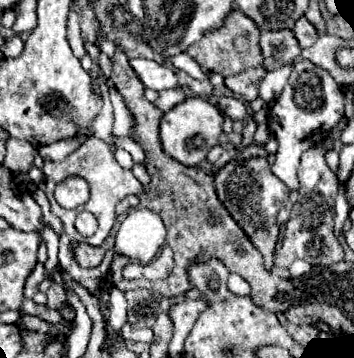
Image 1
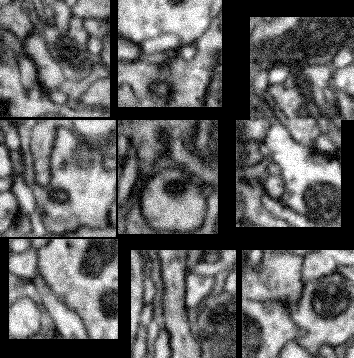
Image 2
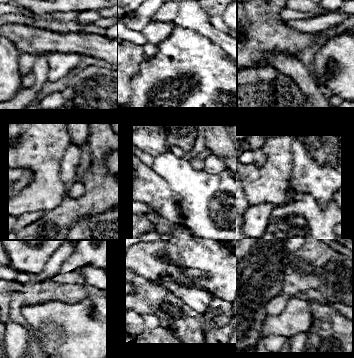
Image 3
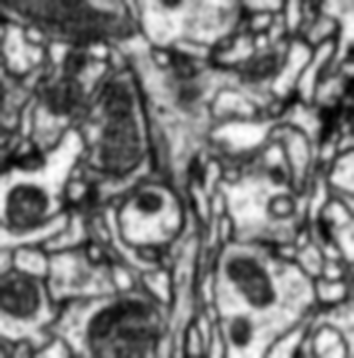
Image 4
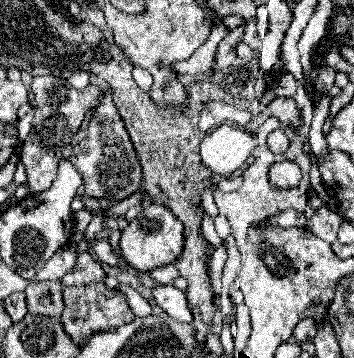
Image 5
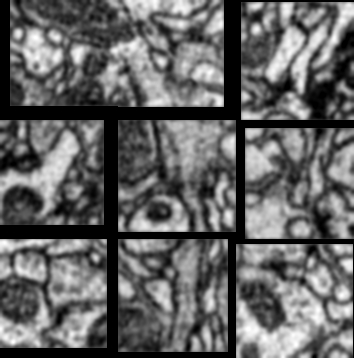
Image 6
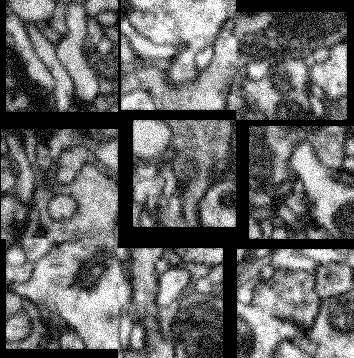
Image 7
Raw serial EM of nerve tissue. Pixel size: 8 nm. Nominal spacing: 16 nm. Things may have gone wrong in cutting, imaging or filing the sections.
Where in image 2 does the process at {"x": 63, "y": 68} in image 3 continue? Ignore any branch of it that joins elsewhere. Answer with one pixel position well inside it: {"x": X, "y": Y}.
{"x": 197, "y": 287}

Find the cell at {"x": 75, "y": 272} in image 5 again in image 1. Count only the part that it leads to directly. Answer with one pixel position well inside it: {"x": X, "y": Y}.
{"x": 246, "y": 83}

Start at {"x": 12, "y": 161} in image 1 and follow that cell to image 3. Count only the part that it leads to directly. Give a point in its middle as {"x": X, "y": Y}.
{"x": 155, "y": 31}

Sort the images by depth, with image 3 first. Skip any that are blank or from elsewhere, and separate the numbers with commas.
3, 2, 4, 6, 7, 5, 1

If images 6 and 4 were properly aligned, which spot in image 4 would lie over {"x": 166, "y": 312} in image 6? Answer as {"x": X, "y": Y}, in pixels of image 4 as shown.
{"x": 164, "y": 304}

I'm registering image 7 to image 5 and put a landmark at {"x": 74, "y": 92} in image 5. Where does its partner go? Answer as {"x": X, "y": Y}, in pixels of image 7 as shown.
{"x": 264, "y": 81}

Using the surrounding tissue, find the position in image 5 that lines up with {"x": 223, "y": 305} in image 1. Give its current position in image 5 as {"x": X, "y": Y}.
{"x": 162, "y": 62}

